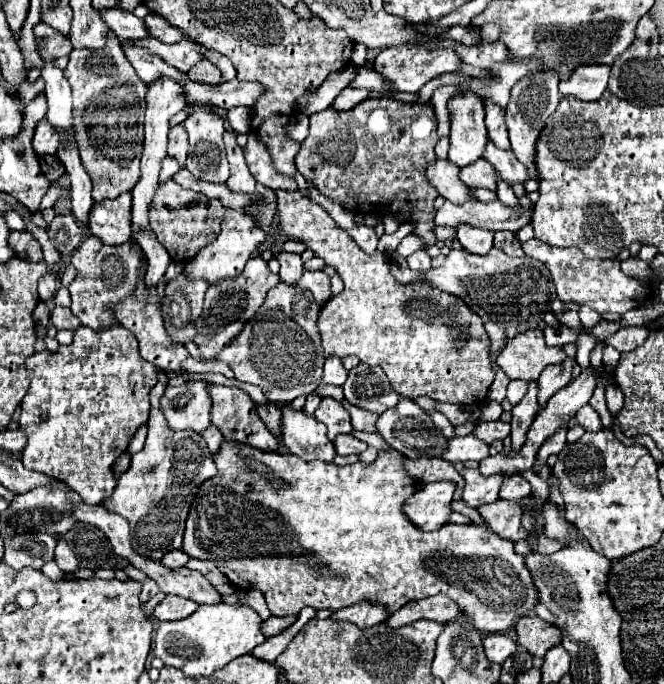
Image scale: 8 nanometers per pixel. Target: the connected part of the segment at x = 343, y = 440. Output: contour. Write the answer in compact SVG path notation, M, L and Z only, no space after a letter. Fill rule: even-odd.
M340 434L336 440L334 440L334 446L336 446L336 452L346 456L346 454L360 454L362 450L366 450L366 442L354 438L352 434Z

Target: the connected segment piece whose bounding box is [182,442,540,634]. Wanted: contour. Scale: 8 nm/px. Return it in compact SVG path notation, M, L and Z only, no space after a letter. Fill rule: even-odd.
M224 442L220 452L214 454L214 462L218 466L218 474L210 480L206 480L200 486L200 492L190 508L188 520L186 520L186 530L184 530L184 546L182 550L190 556L190 558L200 558L200 560L212 560L218 570L222 570L222 574L232 582L232 586L240 588L240 590L260 590L266 596L268 608L274 616L280 614L300 614L302 608L312 606L312 608L346 608L358 602L380 602L382 606L386 606L386 610L396 612L398 608L402 608L406 602L410 600L420 600L420 598L428 598L434 594L446 594L448 598L452 598L460 610L460 614L464 616L464 620L474 626L480 632L504 632L510 626L514 626L518 622L518 618L528 616L538 604L538 590L534 586L534 580L530 576L530 570L524 564L524 556L518 554L514 550L514 542L510 540L502 540L498 538L490 528L486 526L478 526L478 524L466 524L466 526L458 526L458 524L444 524L440 530L436 532L424 532L418 530L418 526L410 524L410 520L402 514L402 506L406 504L406 498L410 498L410 494L414 494L416 490L416 482L412 480L412 476L406 472L404 462L406 456L398 454L398 450L388 448L388 450L380 450L376 462L372 462L370 466L362 466L362 462L350 464L350 466L336 466L336 464L326 464L320 460L314 462L304 462L294 454L288 452L264 452L258 448L250 448L246 444L238 444L238 442ZM244 458L254 458L264 462L268 468L272 468L284 482L290 484L290 488L272 488L264 476L252 472L246 464ZM478 594L486 594L486 602L482 602L482 598Z

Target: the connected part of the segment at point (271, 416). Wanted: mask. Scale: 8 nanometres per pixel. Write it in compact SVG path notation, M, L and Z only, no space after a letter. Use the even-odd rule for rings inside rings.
M258 404L258 414L262 418L262 422L268 426L268 430L278 438L278 442L282 440L282 412L276 406L260 406Z

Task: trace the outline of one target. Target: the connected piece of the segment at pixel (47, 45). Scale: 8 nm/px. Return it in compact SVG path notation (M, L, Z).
M36 24L34 26L34 38L38 44L38 54L42 58L58 58L58 56L68 56L72 50L72 44L66 36L60 32L52 30L48 24Z

